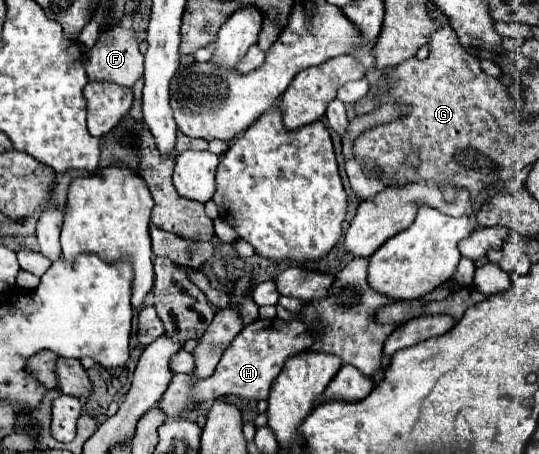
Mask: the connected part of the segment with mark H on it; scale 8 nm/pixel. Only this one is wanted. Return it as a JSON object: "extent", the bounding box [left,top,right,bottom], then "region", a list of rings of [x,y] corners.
{"extent":[158,318,314,420],"region":[[[278,318],[272,320],[256,320],[242,328],[242,332],[230,342],[230,346],[222,352],[220,362],[212,376],[208,378],[194,378],[188,374],[176,374],[170,382],[168,392],[158,400],[160,412],[172,420],[178,418],[184,408],[200,406],[202,402],[212,402],[220,396],[238,396],[244,400],[266,400],[270,394],[270,388],[278,374],[282,372],[284,362],[306,350],[314,342],[312,330],[304,330],[304,324],[298,322],[282,322]]]}

